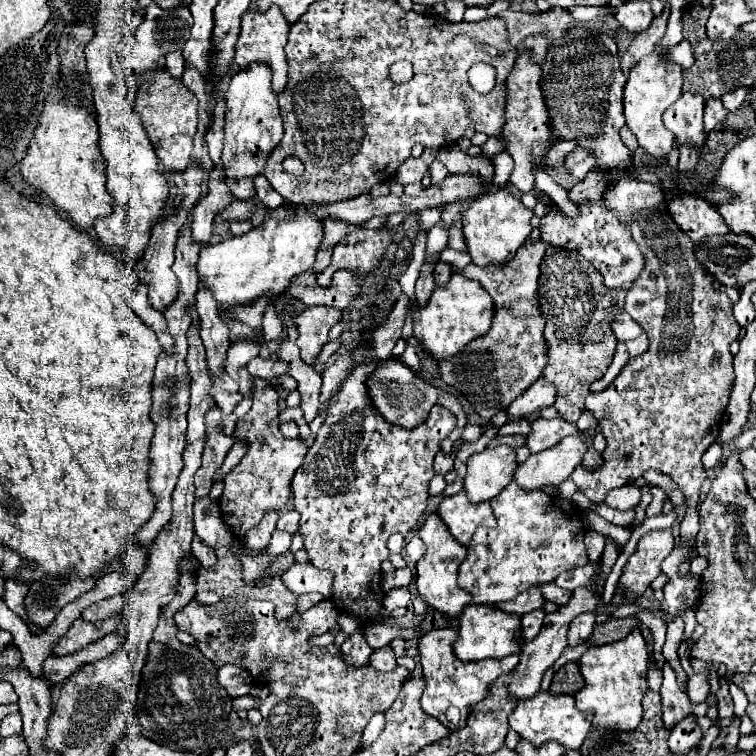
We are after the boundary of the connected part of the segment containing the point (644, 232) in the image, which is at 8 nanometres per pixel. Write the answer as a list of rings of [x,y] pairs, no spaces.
[[[623,170],[621,178],[609,186],[609,192],[605,192],[603,202],[607,208],[617,212],[617,218],[633,232],[633,240],[637,240],[645,254],[645,272],[641,272],[637,284],[633,284],[627,292],[625,310],[643,326],[643,332],[649,334],[651,346],[645,354],[631,358],[607,390],[587,396],[585,410],[591,410],[597,420],[605,420],[601,432],[607,438],[607,448],[601,454],[603,464],[597,470],[577,466],[571,478],[591,502],[603,504],[605,496],[613,488],[621,488],[631,480],[641,478],[649,468],[655,468],[673,478],[687,500],[686,514],[697,516],[699,526],[699,494],[707,480],[701,456],[719,436],[721,418],[725,414],[733,382],[733,356],[729,352],[729,344],[737,340],[741,326],[733,318],[733,302],[729,296],[713,290],[713,278],[705,272],[705,268],[701,268],[701,264],[697,264],[697,258],[693,256],[695,244],[677,228],[677,224],[673,224],[669,212],[665,212],[665,194],[661,184],[635,182],[629,176],[631,170]]]

